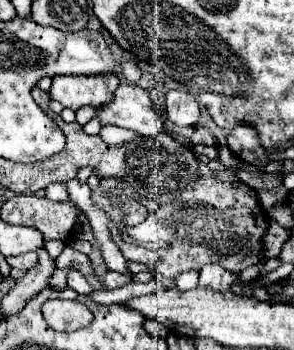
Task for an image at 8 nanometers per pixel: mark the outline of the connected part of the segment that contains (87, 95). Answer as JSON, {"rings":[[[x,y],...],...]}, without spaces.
{"rings":[[[56,76],[52,78],[50,96],[70,110],[78,110],[82,106],[100,110],[114,100],[118,84],[120,80],[116,76]]]}

